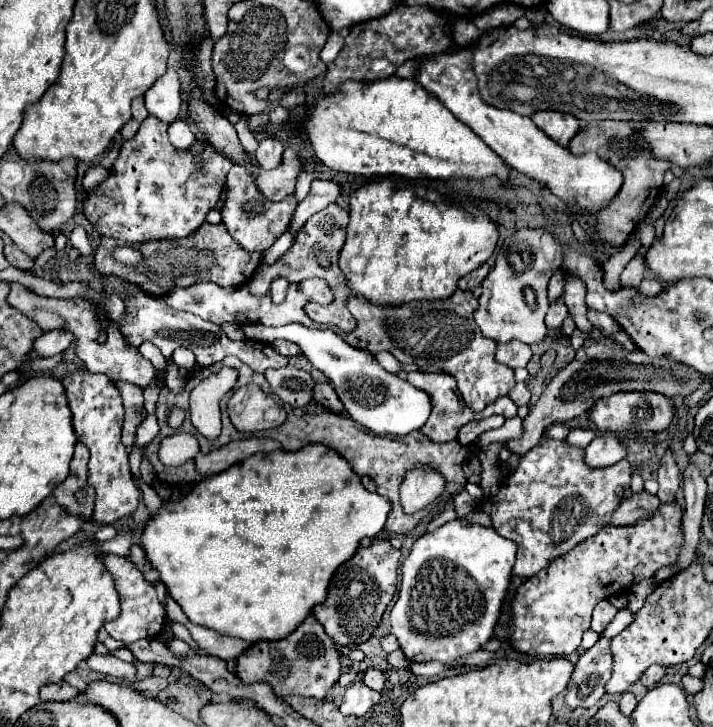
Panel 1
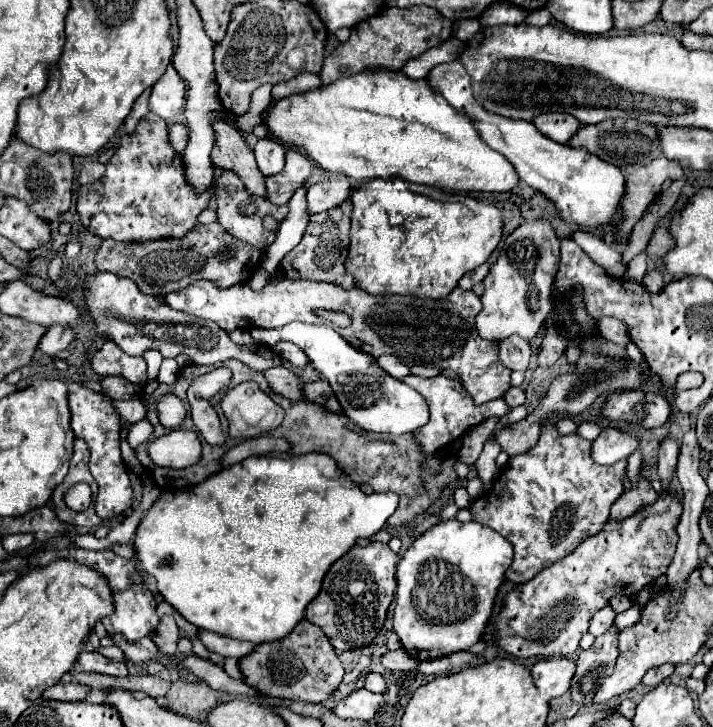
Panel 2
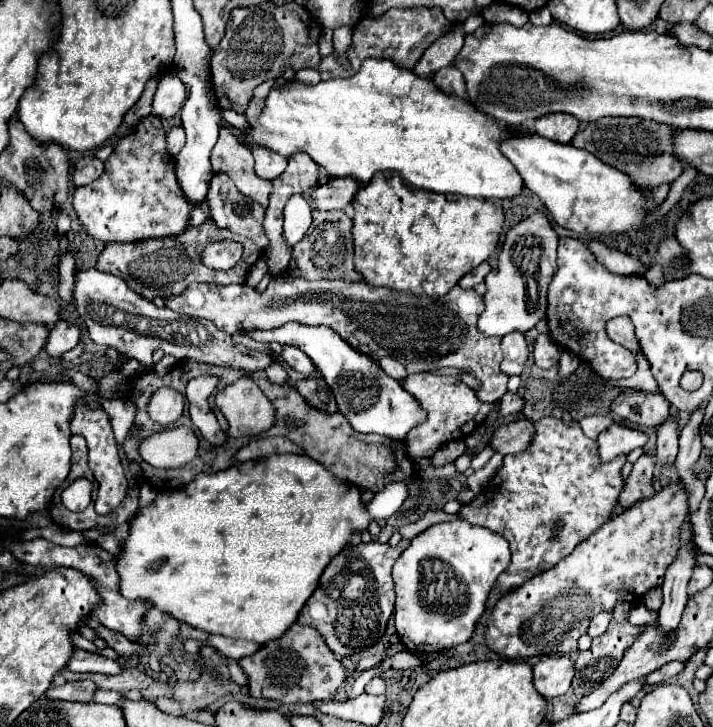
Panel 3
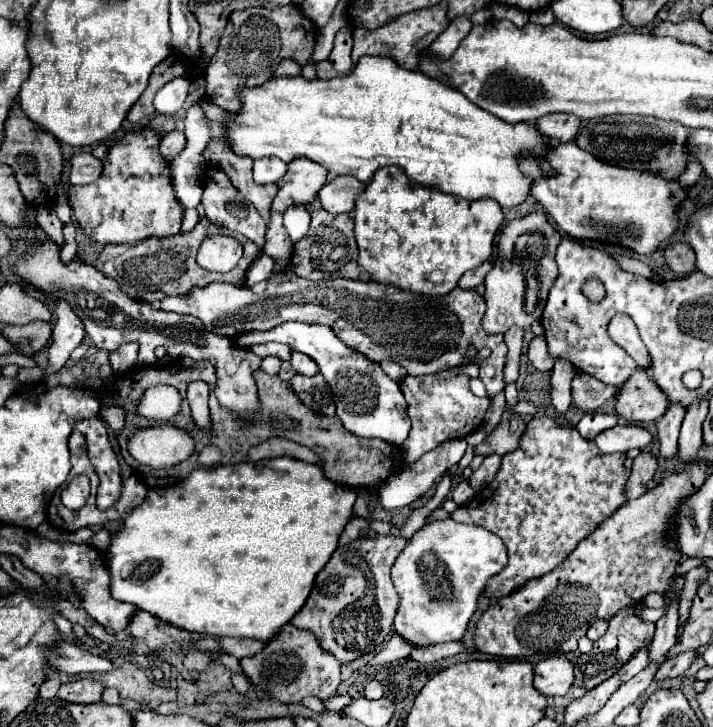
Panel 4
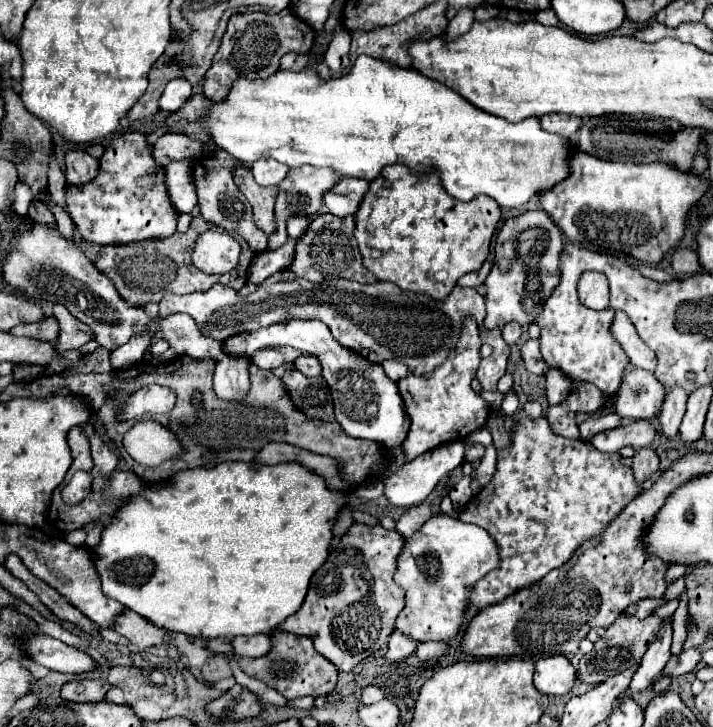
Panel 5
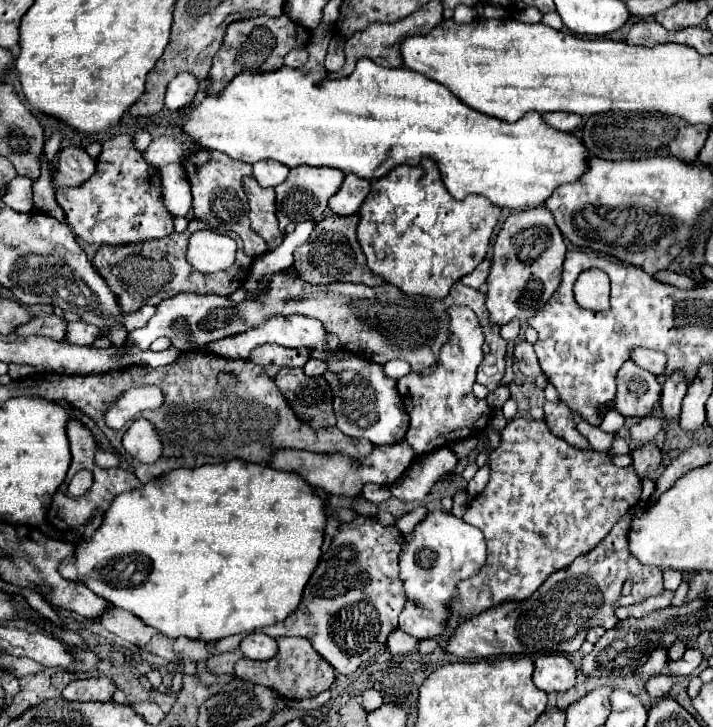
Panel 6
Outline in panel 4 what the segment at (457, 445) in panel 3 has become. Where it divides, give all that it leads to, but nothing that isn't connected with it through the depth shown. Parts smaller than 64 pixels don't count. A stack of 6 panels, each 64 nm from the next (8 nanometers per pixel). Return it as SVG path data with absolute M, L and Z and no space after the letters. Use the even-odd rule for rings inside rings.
M450 440L450 442L444 442L440 444L440 448L434 448L432 452L424 454L416 464L404 464L402 470L398 474L394 474L392 478L388 478L382 488L380 488L380 494L378 494L378 502L382 506L382 510L390 512L390 510L396 510L396 508L402 508L402 506L408 506L412 504L416 498L420 498L432 484L436 484L436 480L446 472L450 470L454 464L460 462L460 458L464 456L466 452L466 440Z

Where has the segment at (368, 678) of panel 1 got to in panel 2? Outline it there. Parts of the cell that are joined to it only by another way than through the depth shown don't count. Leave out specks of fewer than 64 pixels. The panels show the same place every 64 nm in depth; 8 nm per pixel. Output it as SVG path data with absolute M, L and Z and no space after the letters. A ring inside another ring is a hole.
M368 672L366 680L364 680L364 688L372 690L372 692L384 692L386 690L386 680L382 674L376 672Z

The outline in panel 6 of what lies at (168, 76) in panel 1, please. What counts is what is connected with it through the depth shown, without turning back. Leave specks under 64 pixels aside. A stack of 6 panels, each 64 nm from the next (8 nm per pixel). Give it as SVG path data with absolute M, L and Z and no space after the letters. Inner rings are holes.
M180 74L176 76L170 84L168 84L168 90L166 90L166 108L170 112L176 112L180 110L182 106L186 106L194 94L196 94L196 88L198 88L198 82L192 74Z

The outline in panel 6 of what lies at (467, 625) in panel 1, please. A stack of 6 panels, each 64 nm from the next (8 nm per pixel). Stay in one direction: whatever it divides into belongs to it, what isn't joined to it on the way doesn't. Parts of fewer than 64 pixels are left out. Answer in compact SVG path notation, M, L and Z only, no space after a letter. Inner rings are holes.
M434 510L406 536L400 552L400 580L406 590L406 606L400 614L398 628L416 640L436 638L448 630L452 616L450 602L456 598L458 582L476 576L486 564L488 548L480 528L466 524L462 518L444 510Z

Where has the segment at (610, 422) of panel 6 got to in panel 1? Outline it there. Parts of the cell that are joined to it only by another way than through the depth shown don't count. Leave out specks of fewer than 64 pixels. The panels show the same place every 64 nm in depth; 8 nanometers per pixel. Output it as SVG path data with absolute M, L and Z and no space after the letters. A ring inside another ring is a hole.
M570 430L570 434L566 436L566 442L570 444L570 446L580 446L580 448L584 448L584 446L588 446L590 442L592 442L592 438L596 436L596 432L594 430Z

